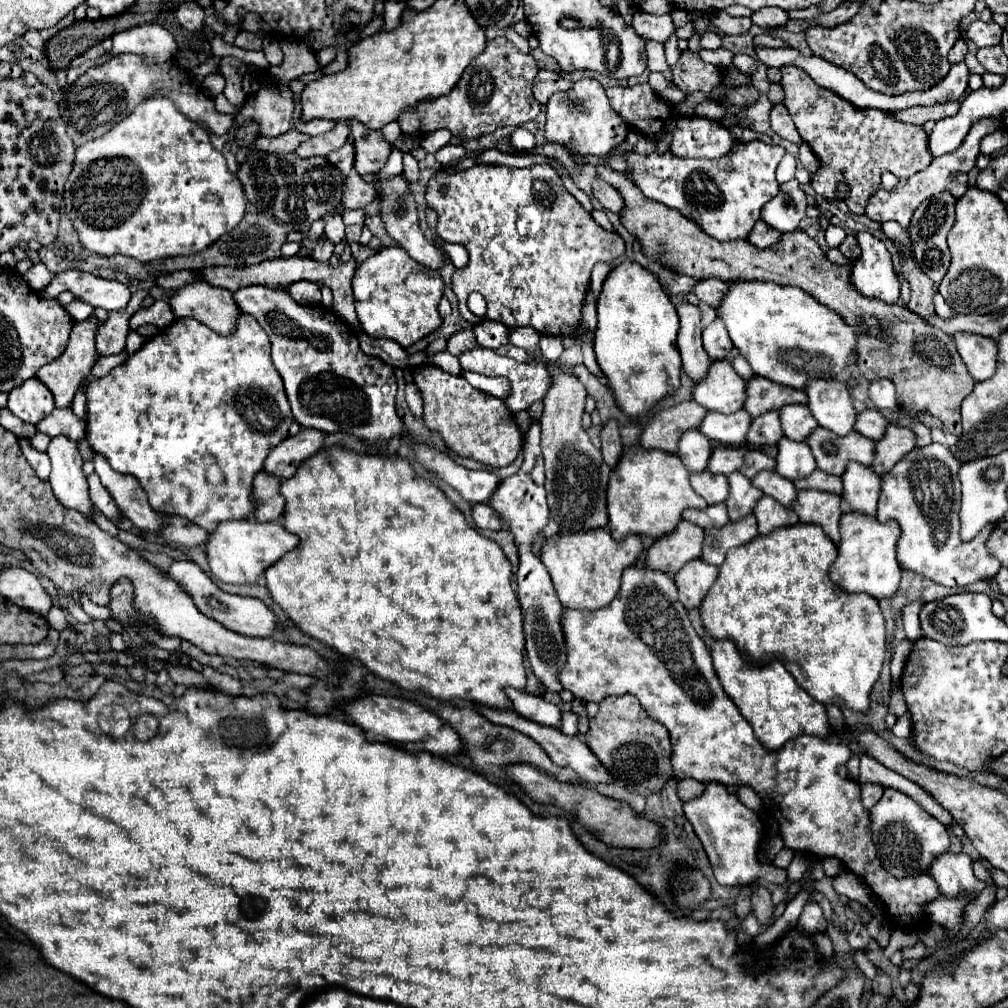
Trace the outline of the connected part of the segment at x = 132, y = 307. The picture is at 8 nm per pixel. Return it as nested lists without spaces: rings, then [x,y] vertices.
[[[148,290],[134,292],[130,304],[122,312],[110,312],[108,314],[108,322],[98,326],[98,332],[96,332],[96,348],[98,348],[100,356],[120,354],[124,350],[126,336],[128,336],[128,320],[142,306],[142,300],[146,296],[148,296]]]

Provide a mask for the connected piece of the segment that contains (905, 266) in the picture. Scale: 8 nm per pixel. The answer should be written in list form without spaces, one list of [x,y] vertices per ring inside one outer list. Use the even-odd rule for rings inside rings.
[[[902,258],[902,276],[910,282],[910,290],[912,290],[908,310],[912,310],[914,314],[930,322],[932,316],[936,316],[934,304],[932,304],[932,298],[934,298],[932,280],[928,280],[928,276],[918,268],[918,264],[912,258]]]

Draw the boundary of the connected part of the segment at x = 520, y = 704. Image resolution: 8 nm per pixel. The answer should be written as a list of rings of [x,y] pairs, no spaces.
[[[506,688],[506,694],[512,700],[514,710],[518,714],[522,714],[524,718],[538,722],[538,724],[544,724],[544,726],[550,726],[550,728],[556,728],[556,730],[562,728],[562,712],[552,702],[538,698],[538,696],[532,696],[528,692],[514,690],[514,688]]]

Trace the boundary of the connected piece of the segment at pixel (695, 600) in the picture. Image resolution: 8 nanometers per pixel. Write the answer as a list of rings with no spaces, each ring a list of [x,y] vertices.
[[[692,560],[690,564],[684,564],[684,568],[674,576],[682,606],[686,610],[700,608],[704,596],[716,582],[716,576],[718,568],[704,560]]]

